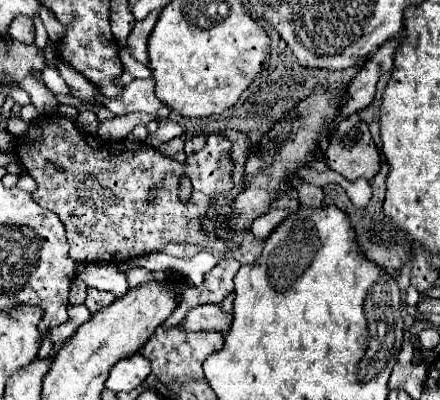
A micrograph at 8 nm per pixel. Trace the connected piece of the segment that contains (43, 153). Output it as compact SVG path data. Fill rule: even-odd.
M44 116L32 122L30 130L16 140L16 156L20 164L38 182L38 190L32 194L32 200L42 208L48 208L50 212L56 212L60 216L68 232L70 256L76 258L76 262L124 262L150 252L160 252L160 248L170 242L198 244L204 248L212 248L220 254L236 251L238 246L232 240L222 240L216 236L212 238L200 230L202 220L206 218L208 208L216 200L216 196L234 188L232 184L234 164L230 160L230 148L232 142L220 134L198 134L184 142L186 170L194 190L190 202L182 204L176 196L176 178L180 176L184 164L168 156L162 156L156 148L148 146L146 142L124 142L92 150L84 142L84 136L78 130L76 122L66 120L62 116L50 116L50 118ZM150 190L156 190L156 194L150 196Z

